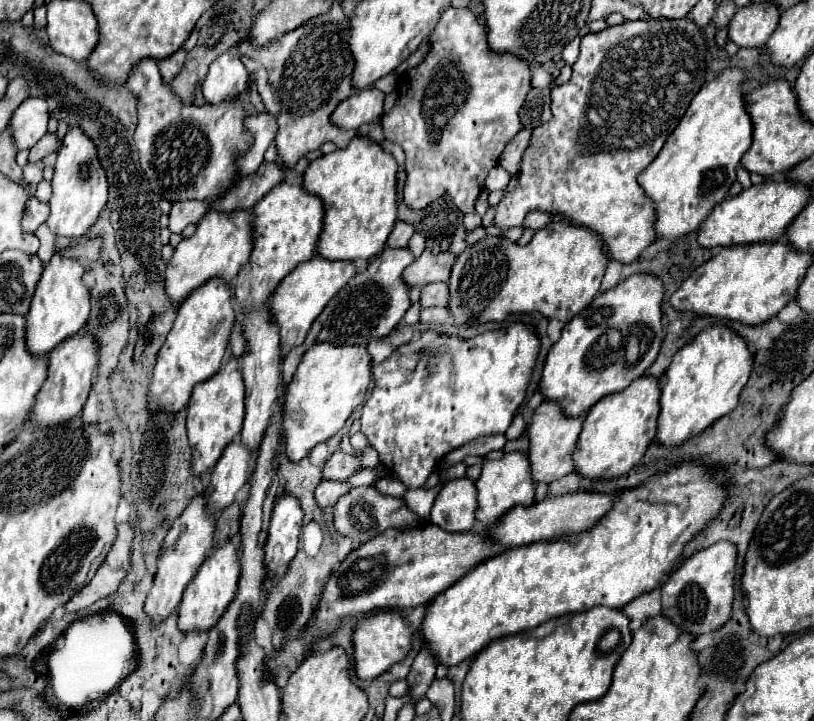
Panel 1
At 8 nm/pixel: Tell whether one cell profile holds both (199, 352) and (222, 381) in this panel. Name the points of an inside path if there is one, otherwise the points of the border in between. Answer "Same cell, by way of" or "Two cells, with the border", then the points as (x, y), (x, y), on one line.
Two cells, with the border (187, 408), (193, 388), (198, 383), (202, 383), (202, 381), (215, 375), (229, 355)

